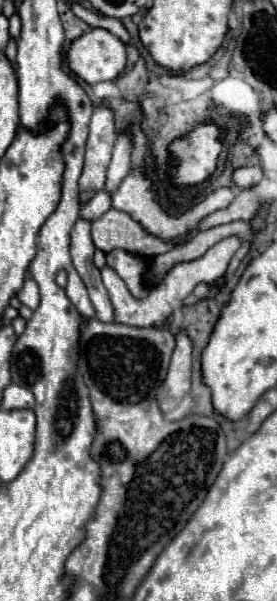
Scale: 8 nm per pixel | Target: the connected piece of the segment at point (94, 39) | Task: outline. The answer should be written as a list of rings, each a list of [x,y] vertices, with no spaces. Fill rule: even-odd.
[[[92,28],[72,42],[68,50],[70,68],[88,84],[114,80],[126,66],[126,46],[104,28]]]

